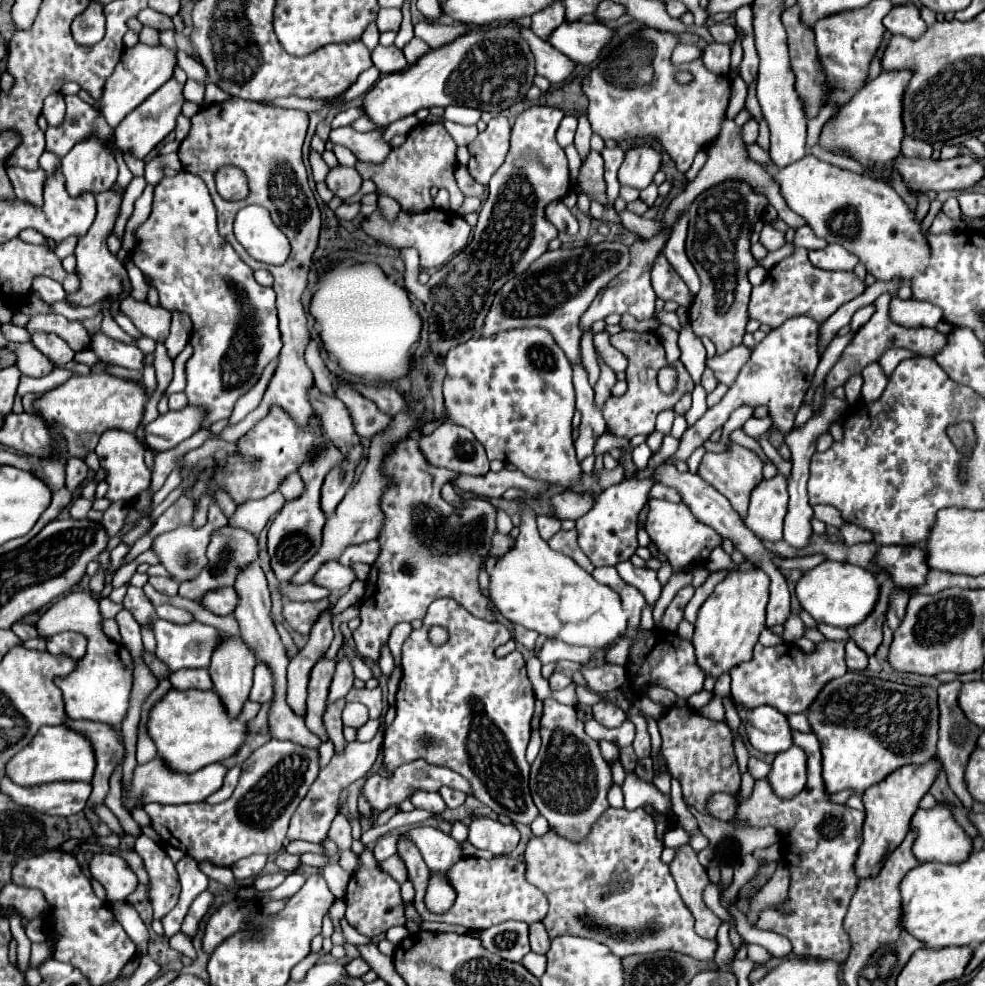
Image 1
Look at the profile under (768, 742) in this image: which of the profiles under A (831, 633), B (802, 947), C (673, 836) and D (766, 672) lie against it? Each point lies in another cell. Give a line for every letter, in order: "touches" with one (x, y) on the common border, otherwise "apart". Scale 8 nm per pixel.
A: apart
B: touches (792, 737)
C: apart
D: touches (762, 705)

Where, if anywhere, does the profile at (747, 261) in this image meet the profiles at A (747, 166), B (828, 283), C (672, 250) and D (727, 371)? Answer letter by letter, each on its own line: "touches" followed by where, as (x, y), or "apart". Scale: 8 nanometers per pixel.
A: touches (727, 180)
B: touches (748, 302)
C: touches (688, 256)
D: touches (728, 349)

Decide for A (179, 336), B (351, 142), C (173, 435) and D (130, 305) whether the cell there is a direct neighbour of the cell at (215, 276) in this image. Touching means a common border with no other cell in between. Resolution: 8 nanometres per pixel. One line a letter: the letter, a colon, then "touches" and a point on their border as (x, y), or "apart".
A: touches (190, 320)
B: apart
C: touches (202, 410)
D: touches (165, 308)

